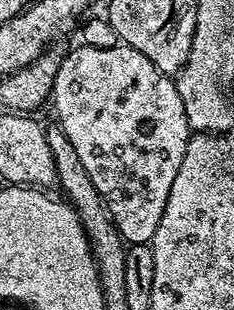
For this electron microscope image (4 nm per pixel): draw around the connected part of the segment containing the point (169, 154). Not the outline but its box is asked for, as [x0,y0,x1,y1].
[51,44,193,244]

